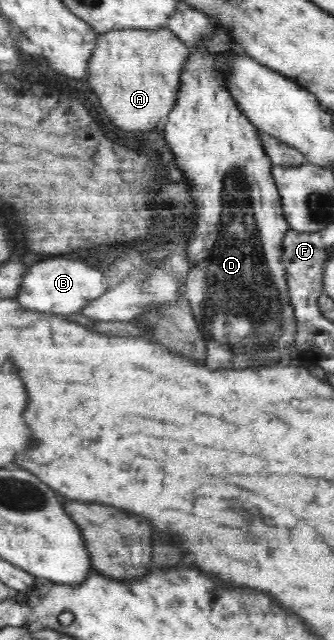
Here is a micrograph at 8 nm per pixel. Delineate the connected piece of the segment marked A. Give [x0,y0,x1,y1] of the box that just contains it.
[87,26,191,132]

